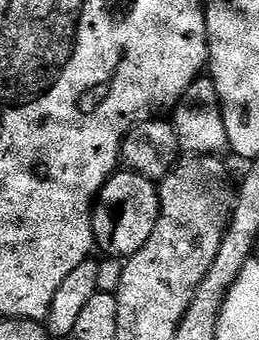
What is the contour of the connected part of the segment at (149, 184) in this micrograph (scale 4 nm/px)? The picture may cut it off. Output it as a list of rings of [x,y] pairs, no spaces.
[[[117,171],[100,189],[94,202],[92,230],[96,240],[95,248],[104,252],[108,259],[132,257],[154,235],[160,218],[160,190],[157,182],[146,179],[131,171]]]

